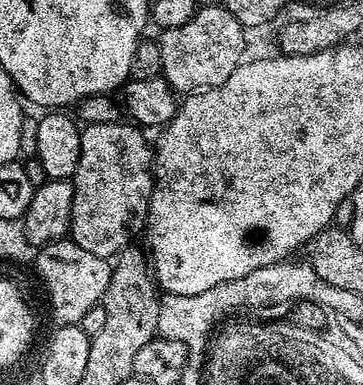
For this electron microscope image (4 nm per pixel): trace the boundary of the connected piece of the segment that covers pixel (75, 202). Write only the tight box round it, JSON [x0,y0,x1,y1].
[69,123,154,259]

